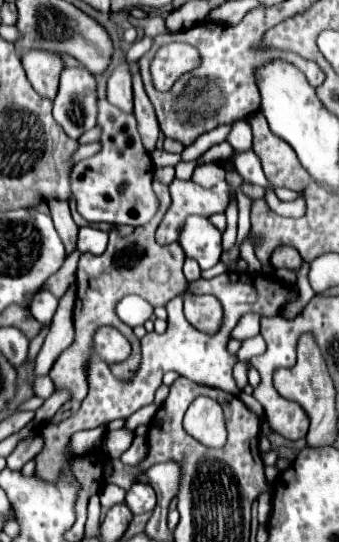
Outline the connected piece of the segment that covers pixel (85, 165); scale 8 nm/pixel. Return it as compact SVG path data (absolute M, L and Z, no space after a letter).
M105 97L97 99L97 125L101 127L99 153L77 163L71 171L71 191L77 201L77 211L89 221L105 221L117 225L141 227L151 221L159 209L159 199L153 193L155 165L147 149L141 145L137 121L133 113L125 113L111 105Z

